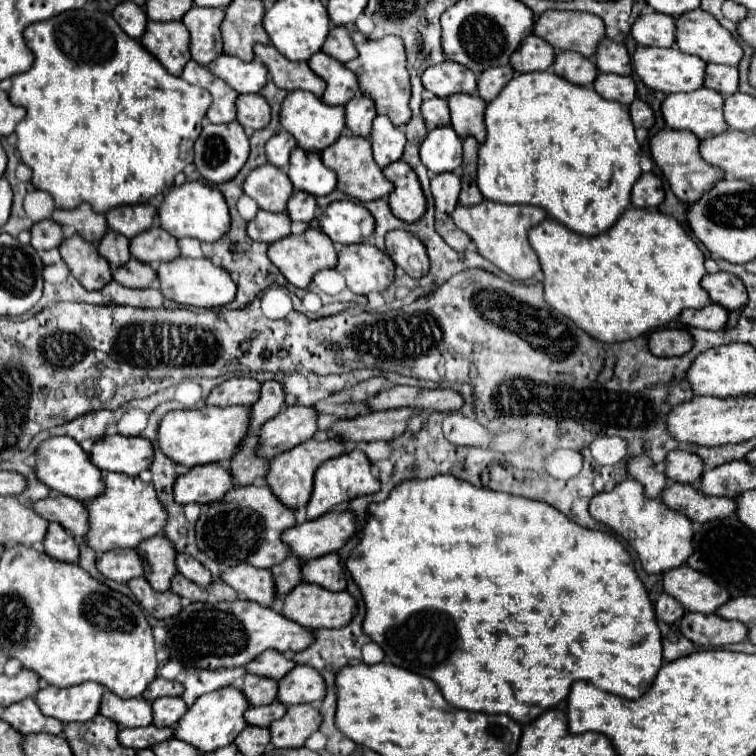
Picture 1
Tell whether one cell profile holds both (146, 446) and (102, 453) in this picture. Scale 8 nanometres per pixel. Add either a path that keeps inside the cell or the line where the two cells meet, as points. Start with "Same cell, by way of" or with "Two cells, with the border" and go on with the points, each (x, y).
Same cell, by way of (121, 451)

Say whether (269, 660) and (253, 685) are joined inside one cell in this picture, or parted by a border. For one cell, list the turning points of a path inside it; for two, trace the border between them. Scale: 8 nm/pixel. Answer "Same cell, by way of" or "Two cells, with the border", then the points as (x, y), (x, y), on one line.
Two cells, with the border (247, 673), (253, 673), (254, 675), (259, 675), (260, 677), (269, 677), (278, 680)

